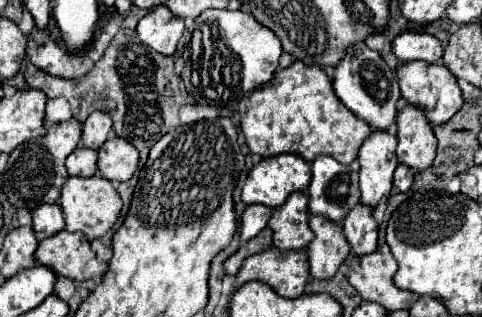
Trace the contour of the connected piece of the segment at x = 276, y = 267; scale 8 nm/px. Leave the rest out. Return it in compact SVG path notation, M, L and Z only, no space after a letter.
M275 247L251 255L243 269L237 273L235 287L241 287L247 281L263 281L271 285L279 295L295 299L303 295L303 289L309 279L309 261L307 251L279 251Z

